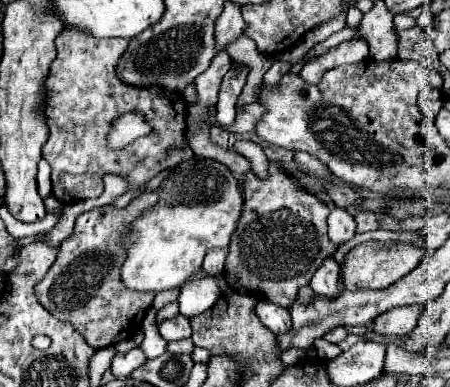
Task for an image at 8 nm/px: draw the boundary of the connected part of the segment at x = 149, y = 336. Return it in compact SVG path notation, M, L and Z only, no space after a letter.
M150 306L144 314L142 320L142 332L144 332L144 342L142 342L142 350L146 354L146 358L156 358L162 352L166 352L166 344L168 342L158 334L158 326L156 326L156 310L154 306Z

